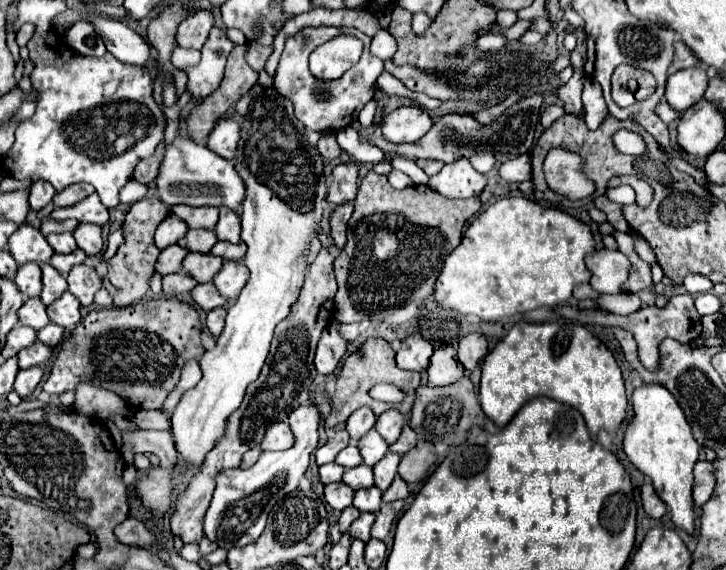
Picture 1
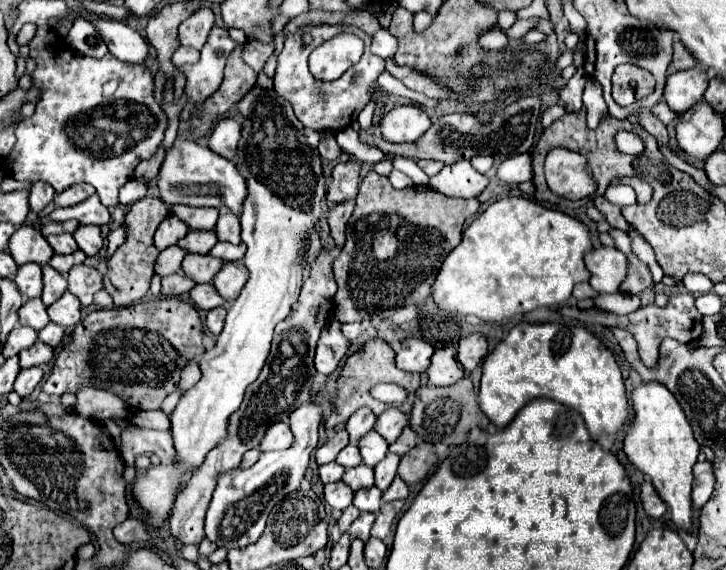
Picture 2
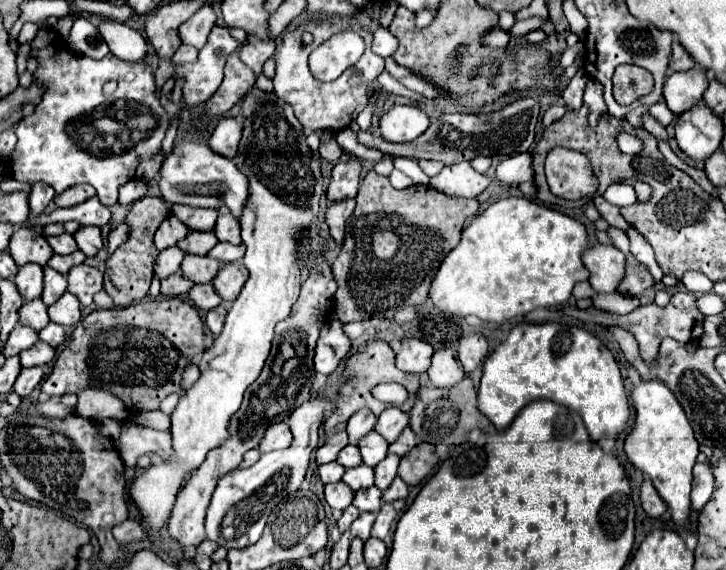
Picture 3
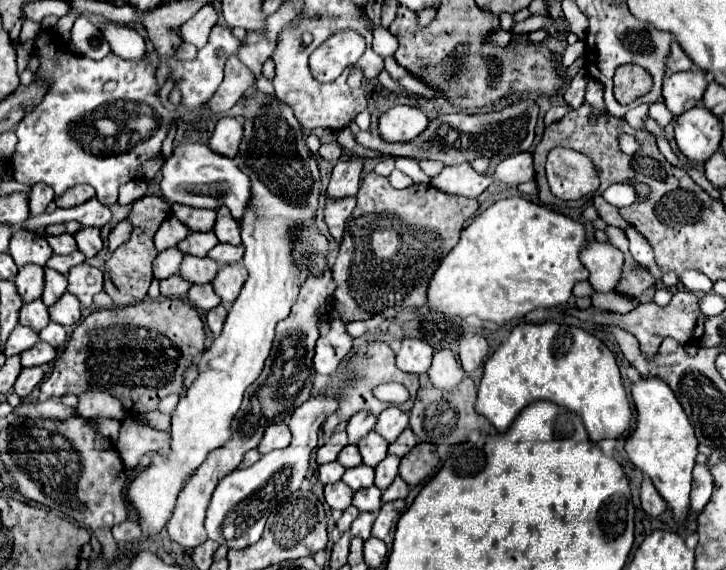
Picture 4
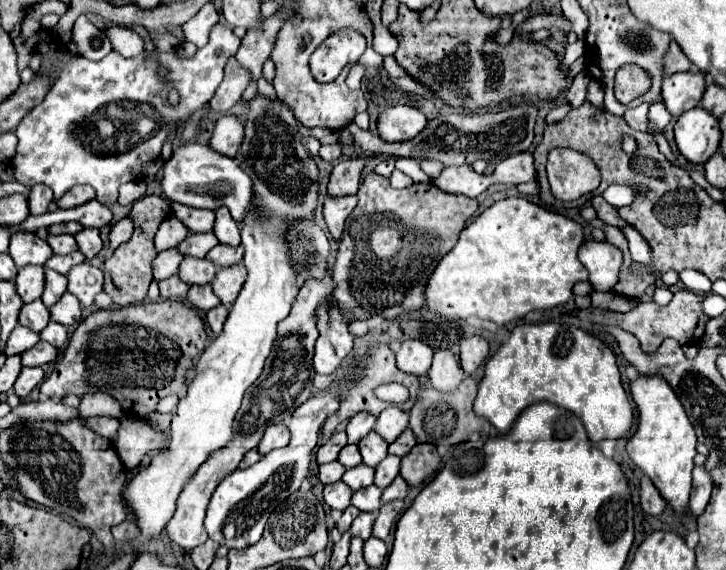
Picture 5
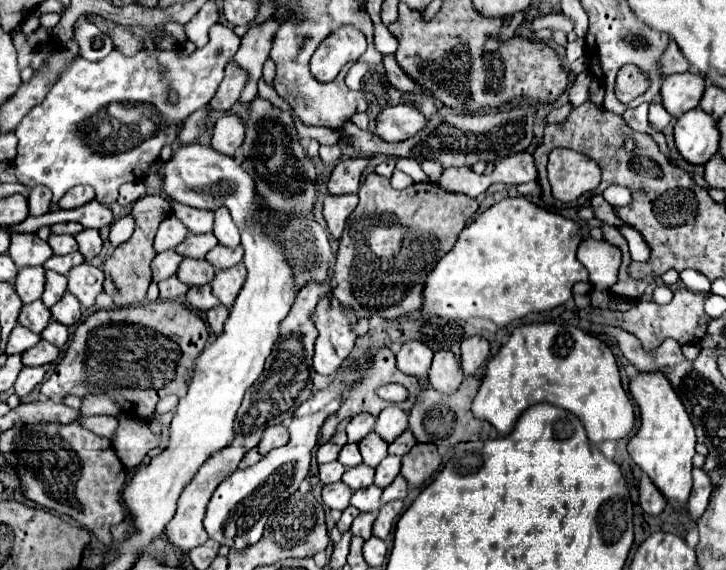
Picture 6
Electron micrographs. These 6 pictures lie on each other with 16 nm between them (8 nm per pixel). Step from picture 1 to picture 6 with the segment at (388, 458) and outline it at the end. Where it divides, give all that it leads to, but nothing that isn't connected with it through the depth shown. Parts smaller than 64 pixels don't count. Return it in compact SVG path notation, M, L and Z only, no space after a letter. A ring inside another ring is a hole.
M386 456L378 468L376 468L376 478L374 478L374 484L378 488L386 488L400 472L400 456Z

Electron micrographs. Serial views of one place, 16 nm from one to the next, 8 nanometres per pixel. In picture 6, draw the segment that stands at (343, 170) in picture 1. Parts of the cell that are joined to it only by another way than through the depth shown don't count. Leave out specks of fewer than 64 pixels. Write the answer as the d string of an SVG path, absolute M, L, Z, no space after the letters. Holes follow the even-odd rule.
M350 158L340 160L336 168L332 170L332 176L328 180L328 192L332 196L344 196L344 194L356 194L362 170L366 168L366 158Z

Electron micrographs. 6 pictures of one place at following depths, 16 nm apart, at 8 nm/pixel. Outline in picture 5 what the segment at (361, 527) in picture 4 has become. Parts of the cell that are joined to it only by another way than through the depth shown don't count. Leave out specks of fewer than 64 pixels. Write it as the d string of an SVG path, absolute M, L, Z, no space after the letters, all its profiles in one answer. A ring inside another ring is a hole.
M360 512L358 518L352 522L350 534L352 536L360 536L362 540L368 540L370 538L370 532L372 532L374 520L376 520L376 514L374 512Z

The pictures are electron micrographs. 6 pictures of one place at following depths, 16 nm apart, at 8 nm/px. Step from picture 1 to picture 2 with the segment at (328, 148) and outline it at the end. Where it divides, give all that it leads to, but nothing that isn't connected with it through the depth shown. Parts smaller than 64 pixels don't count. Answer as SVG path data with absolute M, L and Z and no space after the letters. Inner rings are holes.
M334 134L328 136L328 138L320 138L318 152L320 152L320 156L326 158L326 160L336 160L336 158L342 154L340 146L336 144L336 136L334 136Z

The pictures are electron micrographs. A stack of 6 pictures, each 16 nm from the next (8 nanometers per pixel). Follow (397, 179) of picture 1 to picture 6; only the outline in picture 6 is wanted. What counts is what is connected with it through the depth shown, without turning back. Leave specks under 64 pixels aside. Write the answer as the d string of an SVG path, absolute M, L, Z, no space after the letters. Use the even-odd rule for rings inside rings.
M394 170L394 174L392 174L390 182L392 182L392 186L394 186L394 188L408 188L408 186L412 186L412 184L414 184L414 180L412 180L408 174L400 172L400 170Z

